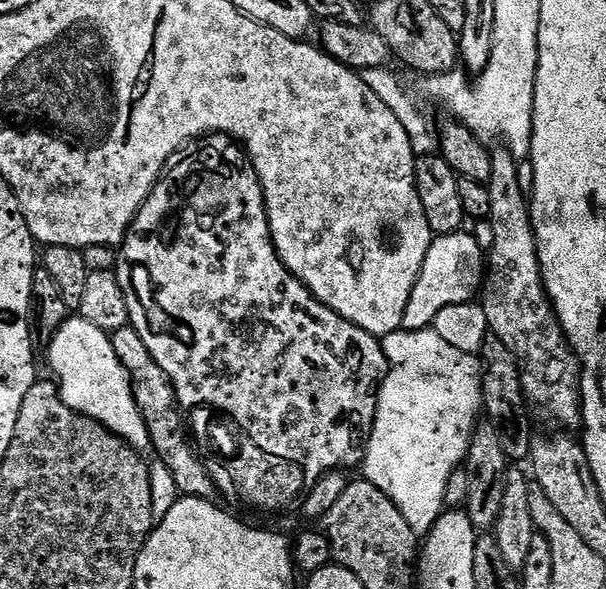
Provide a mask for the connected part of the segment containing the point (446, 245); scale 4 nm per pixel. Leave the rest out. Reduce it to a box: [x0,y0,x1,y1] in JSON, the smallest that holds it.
[403,230,485,332]

